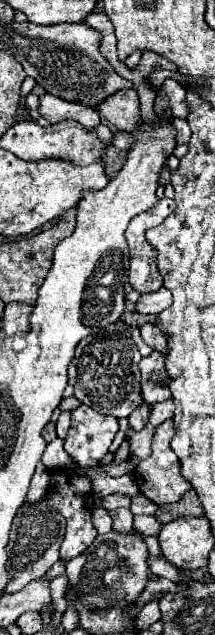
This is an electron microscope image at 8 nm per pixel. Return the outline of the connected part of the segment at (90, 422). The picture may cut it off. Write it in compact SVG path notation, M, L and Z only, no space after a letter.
M84 404L72 410L72 424L64 440L66 452L82 468L94 468L104 458L116 434L116 418L104 416Z

